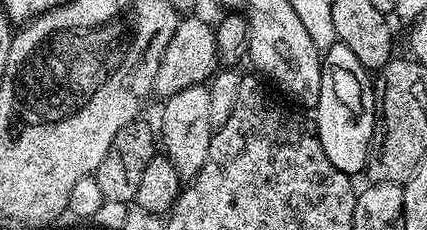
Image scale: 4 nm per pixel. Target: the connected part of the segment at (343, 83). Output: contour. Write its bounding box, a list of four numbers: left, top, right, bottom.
[313,45,377,174]

